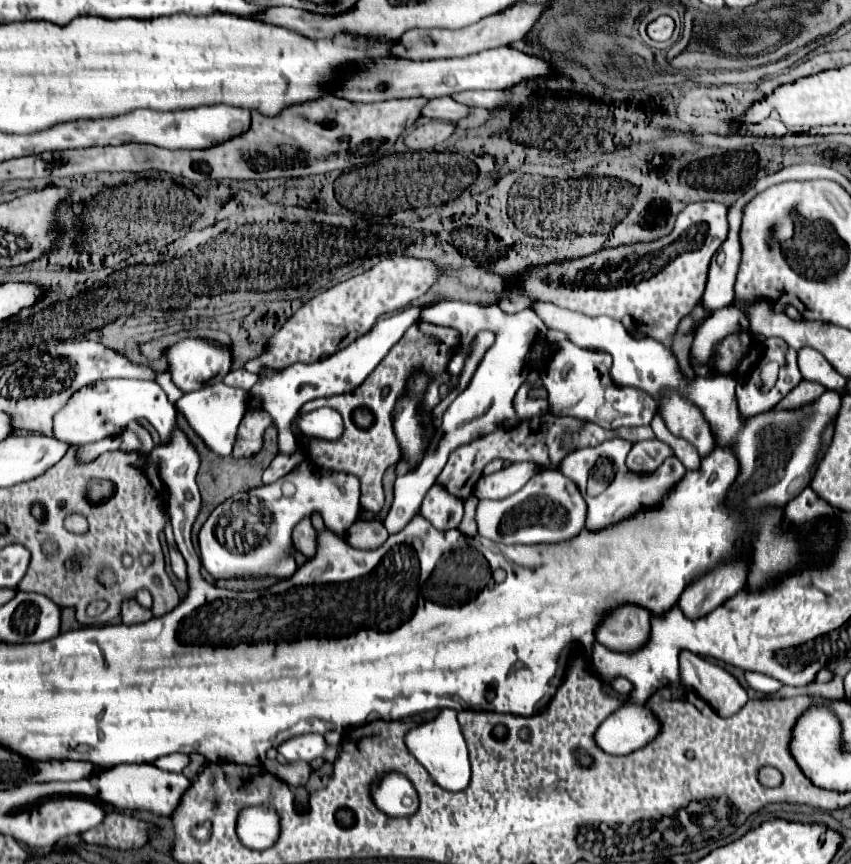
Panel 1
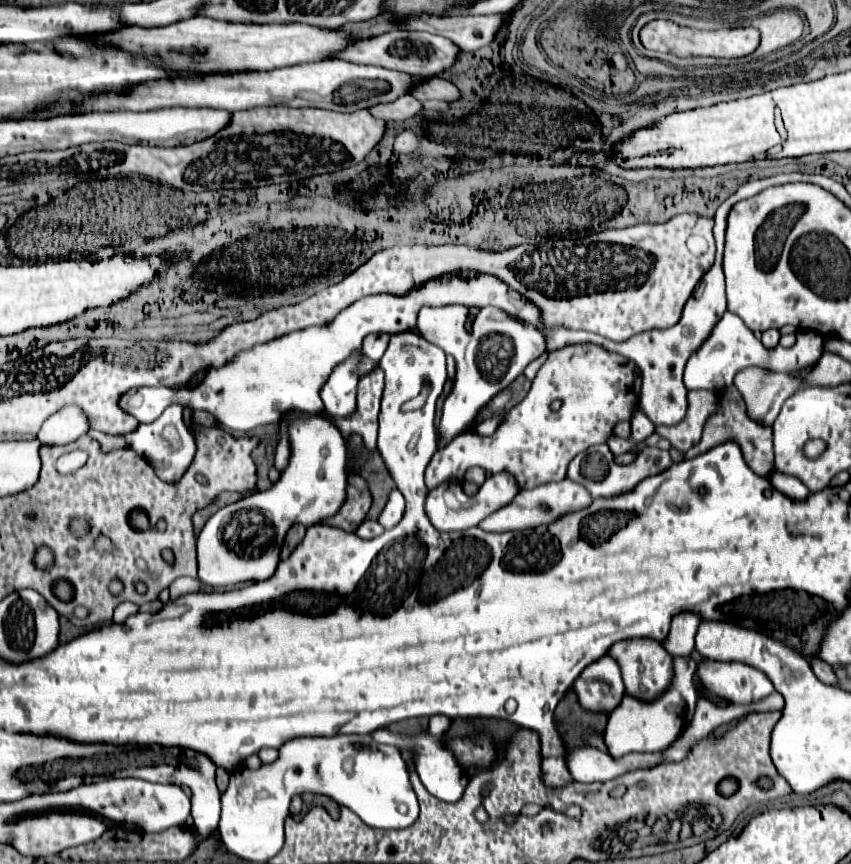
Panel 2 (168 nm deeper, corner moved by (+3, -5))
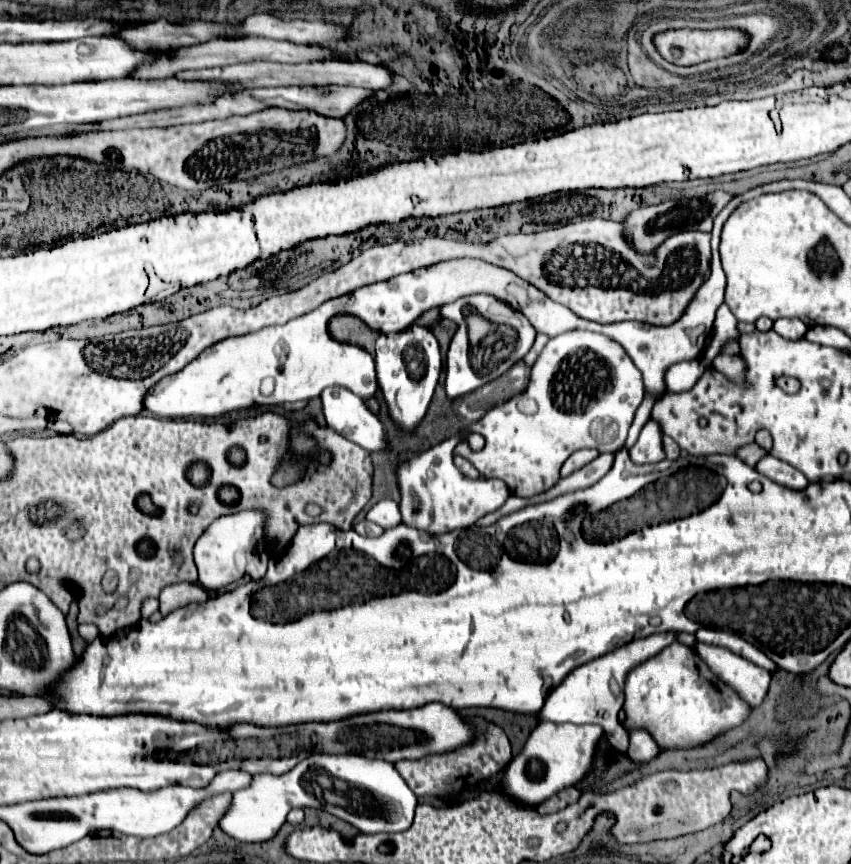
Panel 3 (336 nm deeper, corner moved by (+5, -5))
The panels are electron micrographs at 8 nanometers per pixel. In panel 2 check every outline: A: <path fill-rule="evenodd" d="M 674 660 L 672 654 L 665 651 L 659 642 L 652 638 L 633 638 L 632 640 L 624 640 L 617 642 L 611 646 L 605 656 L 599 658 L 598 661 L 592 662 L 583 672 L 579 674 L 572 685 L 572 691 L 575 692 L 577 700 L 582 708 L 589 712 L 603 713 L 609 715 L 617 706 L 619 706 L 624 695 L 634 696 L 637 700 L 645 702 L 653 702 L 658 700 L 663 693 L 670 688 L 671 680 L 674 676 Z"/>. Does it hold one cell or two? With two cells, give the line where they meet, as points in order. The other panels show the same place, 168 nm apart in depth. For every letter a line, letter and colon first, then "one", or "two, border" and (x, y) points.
A: two, border (608, 652), (618, 664), (625, 694)

